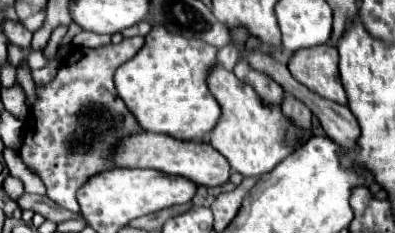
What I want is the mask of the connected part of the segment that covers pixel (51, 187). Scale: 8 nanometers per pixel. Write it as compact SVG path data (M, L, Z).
M132 37L132 39L124 39L122 43L114 45L102 45L96 49L88 49L88 47L76 47L66 61L60 65L58 75L54 77L54 81L50 81L46 87L38 89L38 101L30 111L28 121L24 123L24 143L20 147L20 157L26 163L26 167L30 167L46 185L46 193L48 197L58 203L60 207L80 213L80 205L78 205L78 189L82 185L88 183L90 177L114 169L114 151L120 145L122 139L132 137L136 133L142 131L142 127L138 127L136 117L130 113L130 109L126 107L126 103L116 95L112 77L114 71L126 63L128 59L132 59L140 47L144 45L144 37Z

